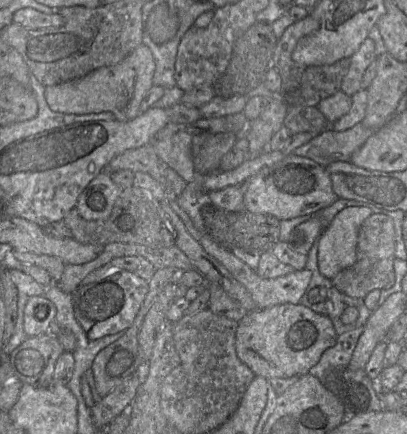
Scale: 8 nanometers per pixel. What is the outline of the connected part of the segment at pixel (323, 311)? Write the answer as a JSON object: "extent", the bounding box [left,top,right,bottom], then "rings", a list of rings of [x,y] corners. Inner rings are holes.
{"extent":[293,271,371,336],"rings":[[[318,271],[312,272],[306,293],[300,297],[298,303],[293,305],[304,306],[317,314],[328,317],[332,321],[336,336],[364,325],[371,313],[362,304],[361,299],[353,299],[340,294],[332,287],[331,280],[322,277]],[[349,307],[357,309],[357,319],[353,323],[344,325],[340,316]]]}

